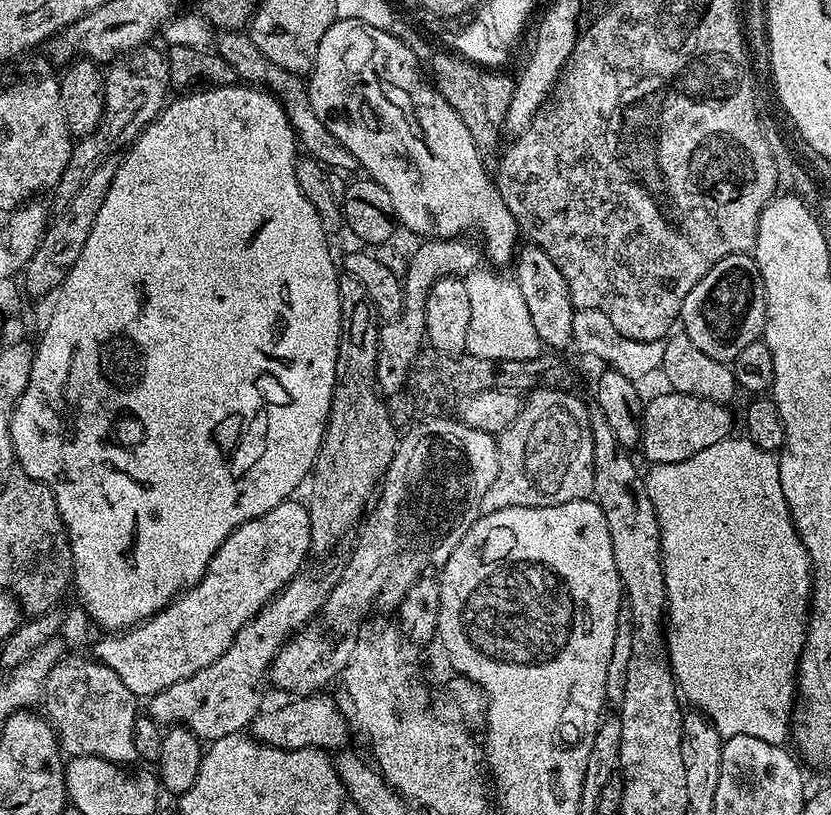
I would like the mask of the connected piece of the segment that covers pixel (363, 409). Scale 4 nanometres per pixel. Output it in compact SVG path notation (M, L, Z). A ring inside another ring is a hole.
M345 272L339 275L339 300L341 313L346 316L351 313L354 318L352 322L345 321L342 326L339 354L336 359L336 391L332 394L332 409L328 415L328 425L324 431L322 446L316 455L316 464L310 473L310 483L307 485L307 488L309 487L308 540L312 543L313 550L320 556L334 551L347 538L348 531L352 527L355 529L365 519L366 509L378 485L383 481L385 472L388 471L398 443L398 426L390 418L385 397L378 391L376 382L381 329L379 315L373 311L362 284Z

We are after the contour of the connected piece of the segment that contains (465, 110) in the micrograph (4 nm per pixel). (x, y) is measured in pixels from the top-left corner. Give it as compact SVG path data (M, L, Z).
M437 51L430 61L430 67L432 67L430 76L435 88L466 122L466 130L470 130L477 146L494 143L499 136L502 136L500 127L505 111L505 101L510 94L510 86L504 80L504 72L481 67L451 51L441 51Z

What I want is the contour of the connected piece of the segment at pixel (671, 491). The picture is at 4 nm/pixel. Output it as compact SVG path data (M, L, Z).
M729 438L718 442L714 446L706 446L706 450L698 450L690 458L682 462L673 464L652 464L649 472L646 472L646 487L650 502L654 502L656 507L656 517L660 523L660 545L664 551L664 577L666 578L666 590L668 591L668 607L666 609L666 651L668 662L672 666L672 675L675 676L679 691L683 699L688 700L693 709L699 710L712 721L714 727L718 730L721 738L729 736L749 736L750 738L762 738L762 742L783 745L784 739L789 739L790 725L794 720L794 705L798 700L798 669L800 667L800 655L804 649L804 638L806 635L806 613L810 608L812 599L812 563L808 557L808 551L805 550L804 544L800 541L800 535L796 532L796 523L792 521L792 511L788 508L786 498L782 494L782 478L780 477L780 461L773 453L767 452L765 448L759 448L757 444L752 443L747 438Z

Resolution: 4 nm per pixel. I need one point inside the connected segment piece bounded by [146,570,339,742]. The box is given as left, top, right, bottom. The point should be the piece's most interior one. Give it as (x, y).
(218, 701)

